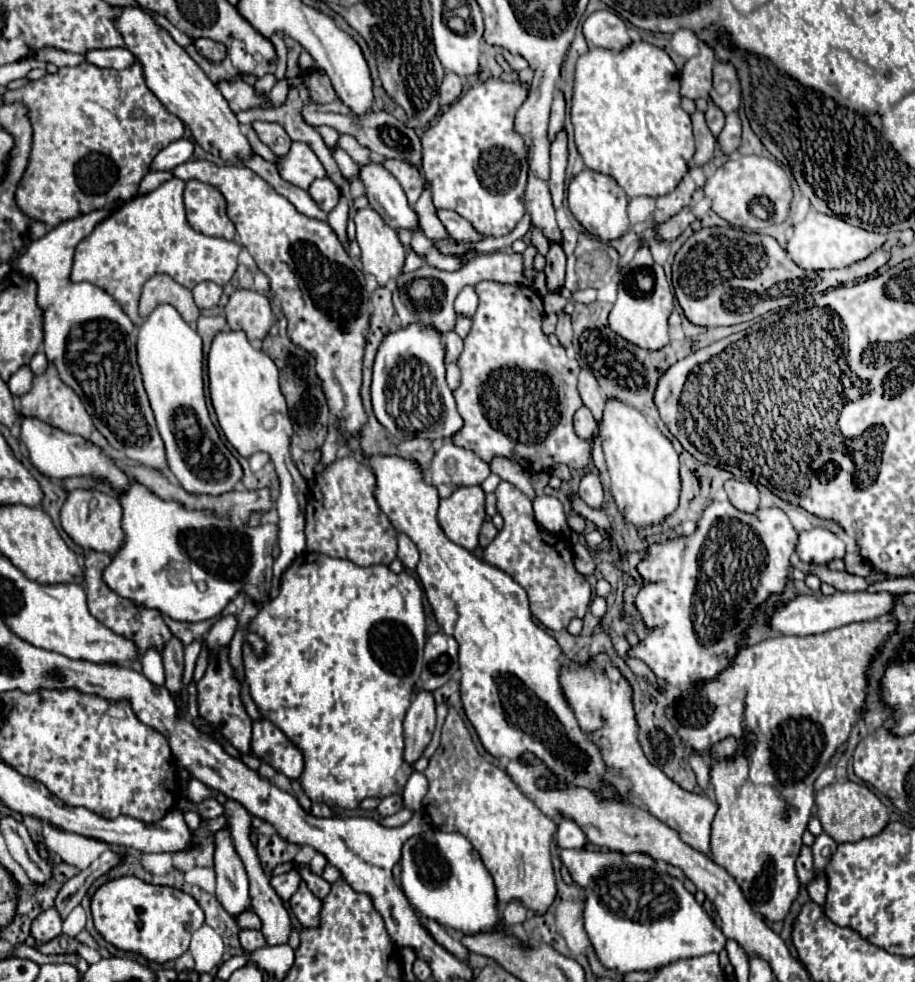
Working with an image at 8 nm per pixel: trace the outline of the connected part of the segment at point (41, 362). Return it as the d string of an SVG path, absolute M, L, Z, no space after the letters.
M36 352L34 358L30 360L30 370L32 370L36 376L40 376L40 374L46 372L46 368L48 368L48 360L46 360L44 352Z

